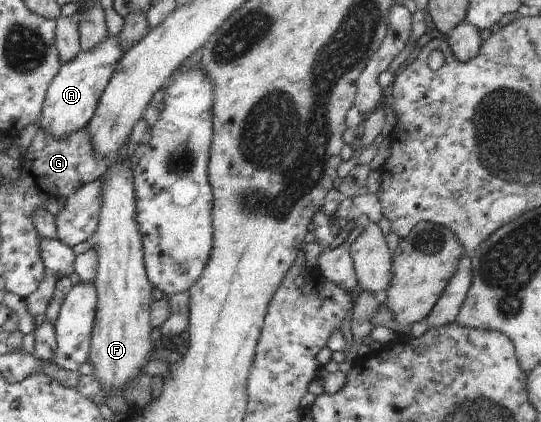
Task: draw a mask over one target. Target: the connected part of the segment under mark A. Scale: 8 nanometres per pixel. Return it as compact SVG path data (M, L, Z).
M117 36L105 38L91 51L80 51L71 61L62 63L59 73L52 79L41 110L40 129L55 139L63 139L82 130L95 113L100 95L112 76L116 63L124 54Z

